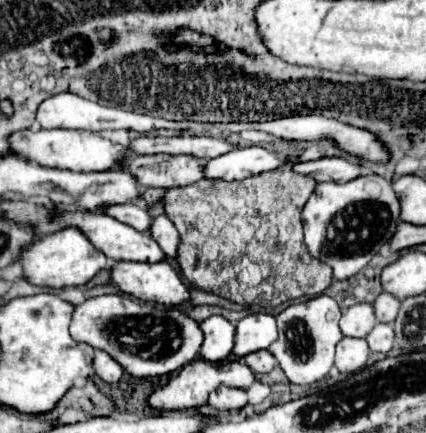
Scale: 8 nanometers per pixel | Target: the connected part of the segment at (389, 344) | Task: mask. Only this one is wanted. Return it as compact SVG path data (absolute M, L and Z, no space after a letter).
M379 322L369 334L367 334L367 342L369 342L369 348L373 352L383 352L387 354L391 348L393 348L393 340L395 340L395 332L391 328L391 324L383 324Z

